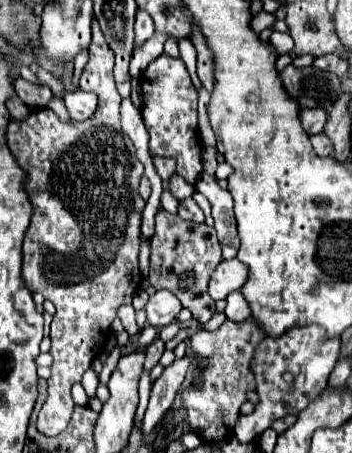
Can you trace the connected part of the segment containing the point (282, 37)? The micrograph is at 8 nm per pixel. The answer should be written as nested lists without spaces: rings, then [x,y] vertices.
[[[272,32],[270,42],[272,42],[272,46],[278,50],[278,54],[288,54],[288,52],[294,48],[292,38],[290,38],[288,34],[282,34],[282,32]]]

